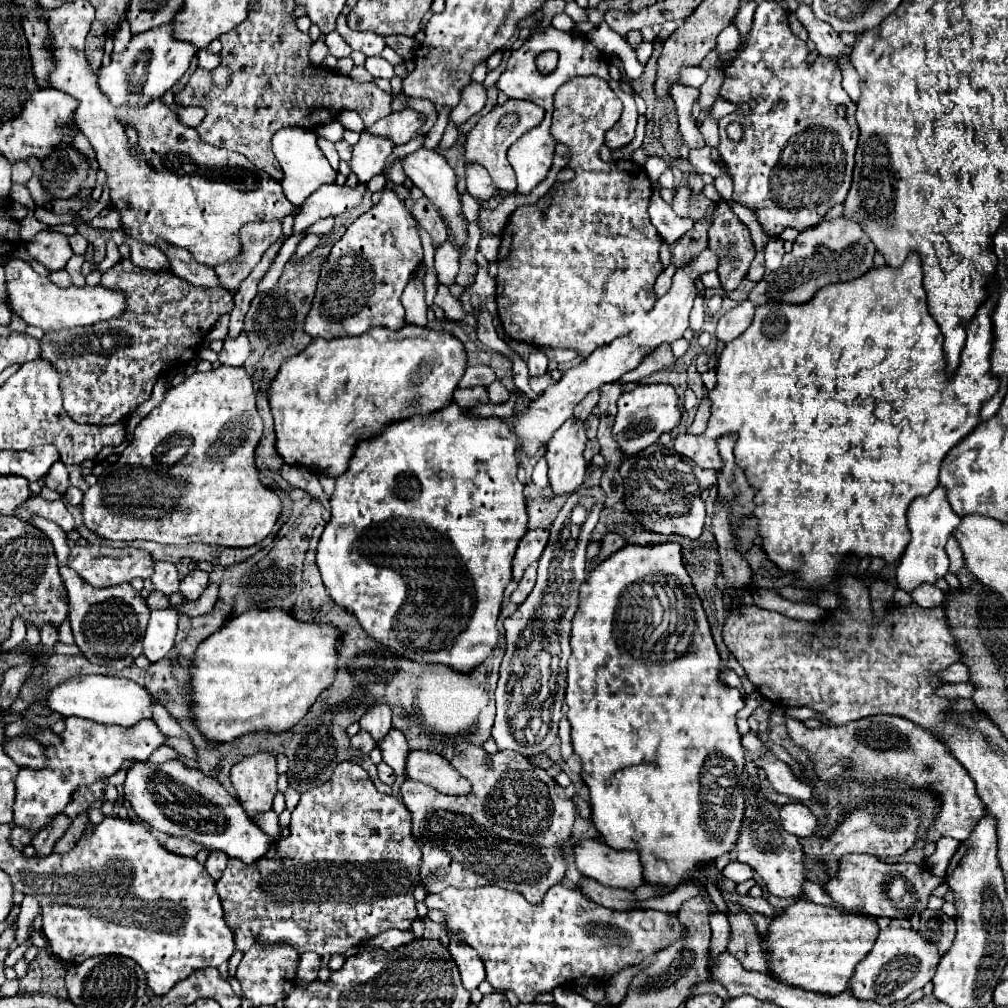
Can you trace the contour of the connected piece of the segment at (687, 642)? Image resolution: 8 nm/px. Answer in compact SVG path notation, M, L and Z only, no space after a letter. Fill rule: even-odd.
M661 543L661 545L625 545L617 553L613 553L609 559L601 561L587 577L587 581L581 585L581 605L579 611L573 617L573 633L571 633L571 657L569 657L569 675L567 675L567 691L565 691L565 703L567 703L567 719L571 723L571 743L573 751L579 755L583 771L581 779L589 787L589 803L591 803L591 821L593 827L599 831L601 839L613 847L613 849L635 849L641 855L643 863L643 881L653 885L657 893L673 891L681 883L687 883L695 877L695 871L701 871L705 865L715 863L719 857L729 853L739 837L743 813L745 813L745 783L743 783L743 771L745 771L745 751L741 747L741 735L735 725L735 713L745 707L745 699L741 697L739 689L725 687L719 683L719 653L715 647L715 641L711 637L711 629L705 617L705 611L699 603L699 597L691 585L691 579L687 575L687 569L681 561L681 547L677 543ZM655 573L669 575L677 581L673 585L675 601L671 607L679 607L679 627L667 627L661 629L657 635L657 627L653 625L653 607L649 597L643 593L645 577L651 579Z

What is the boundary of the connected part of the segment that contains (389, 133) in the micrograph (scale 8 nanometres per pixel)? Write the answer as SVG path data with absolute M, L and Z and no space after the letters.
M403 109L397 113L391 113L389 117L383 117L381 121L373 123L371 127L365 127L367 133L373 133L377 137L385 137L393 141L393 145L403 145L411 141L417 133L417 129L423 125L419 119L419 113L413 109Z

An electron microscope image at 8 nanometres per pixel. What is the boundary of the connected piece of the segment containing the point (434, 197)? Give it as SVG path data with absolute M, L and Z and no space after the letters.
M417 149L413 151L411 155L407 155L403 161L403 171L407 175L407 179L419 187L423 191L423 195L427 199L431 199L437 207L437 211L443 215L443 219L447 221L449 229L453 231L455 239L459 241L457 245L457 251L463 251L463 245L467 241L467 231L465 231L465 225L463 225L463 219L461 219L461 203L459 203L459 193L455 189L455 171L449 167L449 163L445 161L445 157L437 151L427 151L427 149Z

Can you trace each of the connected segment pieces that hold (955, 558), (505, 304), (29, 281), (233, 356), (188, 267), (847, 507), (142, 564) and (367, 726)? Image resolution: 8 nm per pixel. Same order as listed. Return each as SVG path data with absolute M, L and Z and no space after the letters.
M953 537L947 541L947 555L949 555L949 561L951 561L949 571L957 575L961 571L961 567L963 567L963 557L961 557L961 551L959 551L957 541Z
M575 77L555 95L551 135L557 143L571 149L569 165L575 169L575 179L555 189L547 211L539 211L537 205L519 207L503 231L497 257L497 311L505 333L515 341L537 347L575 349L589 357L597 343L603 345L629 335L635 321L653 309L657 301L653 285L663 271L659 261L661 237L647 213L651 199L649 177L635 161L605 163L597 155L605 133L619 121L621 107L621 99L599 77Z
M11 259L5 265L5 291L9 299L9 307L15 315L19 315L27 325L41 327L43 331L59 331L73 327L87 327L97 321L109 321L113 317L121 317L125 311L125 295L121 291L97 287L69 287L61 289L53 285L47 277L37 275L31 265L23 259Z
M241 333L237 339L225 339L223 351L219 353L219 363L221 365L231 365L231 367L241 367L245 359L249 357L251 345L245 333Z
M159 245L159 249L169 257L173 265L173 273L195 287L221 287L217 281L217 273L209 265L201 265L193 261L193 257L185 249L177 249L173 245Z
M911 253L903 267L891 269L871 269L867 275L853 279L849 283L833 283L817 291L817 295L803 303L803 305L787 305L787 303L767 303L755 309L755 319L749 325L749 329L725 345L719 365L717 365L717 385L713 391L709 391L709 399L713 403L709 425L701 435L681 433L675 437L673 447L677 453L683 453L683 457L689 457L695 461L701 469L721 469L721 457L717 453L717 437L723 433L735 433L735 459L737 467L741 467L747 475L747 481L757 491L755 493L755 511L759 525L759 537L763 539L761 549L765 551L767 559L773 561L781 571L799 575L801 587L809 591L819 591L823 585L829 585L841 571L843 561L849 555L857 557L881 557L885 565L893 565L903 555L907 543L909 543L909 529L905 513L909 509L909 503L919 497L927 495L937 487L939 483L939 467L945 455L963 439L967 437L977 425L979 425L979 409L983 401L991 399L997 393L999 379L991 375L989 371L989 355L993 345L993 303L997 301L997 283L989 283L991 297L979 307L977 315L967 327L967 343L963 347L961 365L955 371L953 379L947 379L945 373L945 355L943 355L943 335L937 327L935 319L927 311L927 297L921 283L921 259L917 253Z
M87 543L83 547L75 545L67 559L67 565L79 577L83 577L83 581L95 587L111 587L119 583L129 583L133 577L147 579L153 575L153 563L155 559L151 557L149 551L135 549L135 547L107 547L107 545L95 545L95 543Z
M377 703L377 705L373 705L373 707L369 709L369 713L365 713L365 717L361 717L359 725L361 725L361 729L369 731L375 741L381 741L381 739L387 735L387 731L391 729L389 719L391 719L391 709L389 709L389 705Z

